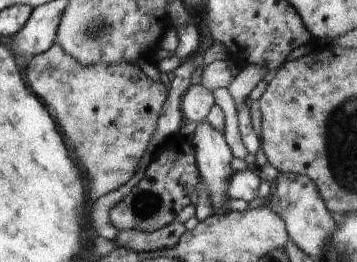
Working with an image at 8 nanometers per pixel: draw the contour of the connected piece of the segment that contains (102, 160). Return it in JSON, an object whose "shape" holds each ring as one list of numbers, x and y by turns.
{"shape":[[54,44,46,52,28,58,24,72,26,82,30,83,30,88,38,98,42,98,42,102,49,106,50,114,57,118,62,132,74,149,75,157,83,168,89,186,87,196,96,201,100,196,118,190,120,186,126,184,139,168,139,162,157,127,158,117,166,102,169,88,161,80,155,81,148,77,137,64,130,61,83,65,58,44]]}

